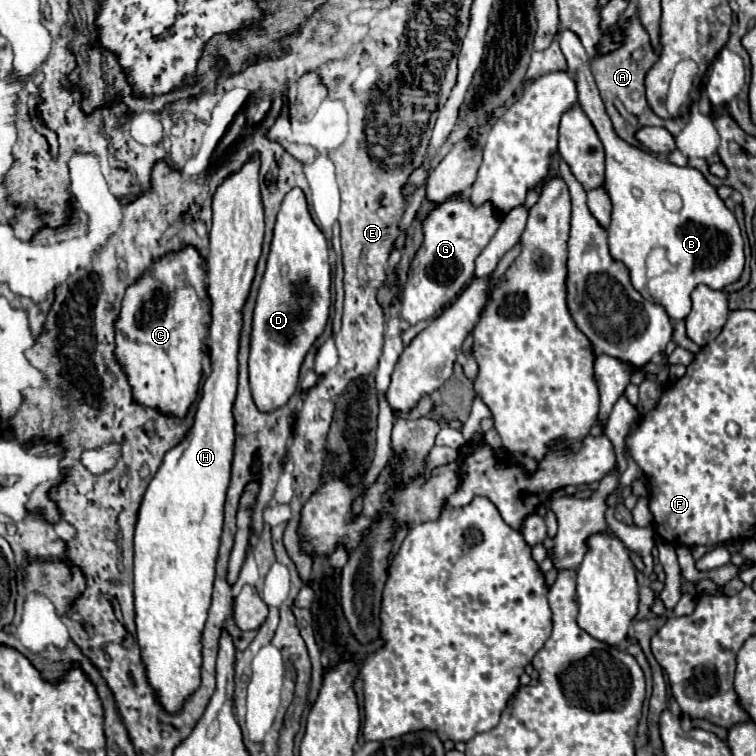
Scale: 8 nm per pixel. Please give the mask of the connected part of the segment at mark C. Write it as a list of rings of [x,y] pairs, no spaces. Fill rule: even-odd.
[[[184,246],[176,252],[166,252],[164,256],[154,258],[150,268],[134,284],[126,288],[118,320],[114,322],[114,358],[128,378],[132,398],[136,404],[172,416],[188,414],[188,408],[198,396],[202,380],[202,360],[206,356],[210,306],[212,304],[206,282],[206,260],[194,246]]]

